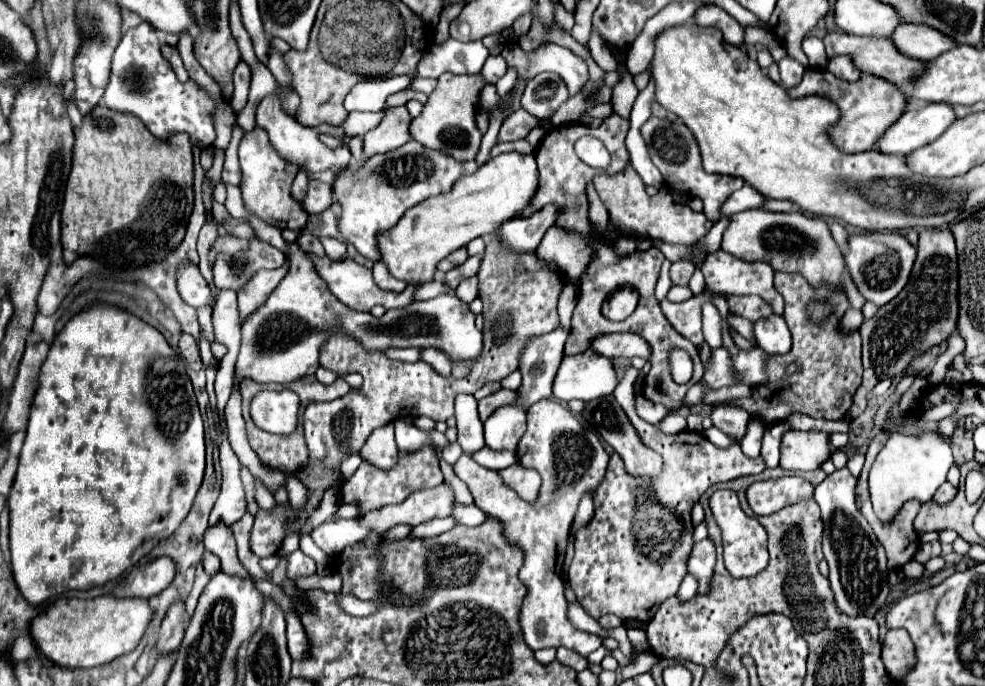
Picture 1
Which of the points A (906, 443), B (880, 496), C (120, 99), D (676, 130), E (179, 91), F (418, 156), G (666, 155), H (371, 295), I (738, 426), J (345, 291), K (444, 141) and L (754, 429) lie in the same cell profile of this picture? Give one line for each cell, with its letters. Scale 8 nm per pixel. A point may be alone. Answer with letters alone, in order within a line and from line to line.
A B
C E
D G
F
H J
I
K
L

